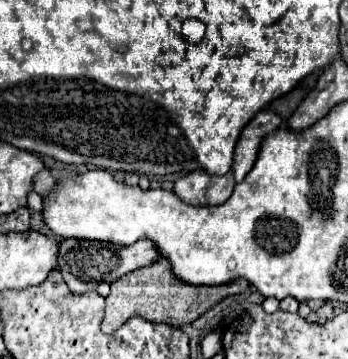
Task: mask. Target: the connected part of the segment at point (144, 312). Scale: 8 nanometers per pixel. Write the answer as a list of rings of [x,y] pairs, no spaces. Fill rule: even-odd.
[[[160,258],[158,262],[154,262],[150,266],[144,266],[144,268],[138,268],[138,270],[132,270],[130,274],[124,274],[116,282],[112,282],[110,296],[106,298],[106,316],[104,316],[104,322],[102,322],[102,330],[106,334],[112,334],[132,316],[140,316],[148,322],[164,322],[164,324],[170,324],[170,326],[192,324],[196,318],[206,314],[220,300],[228,298],[232,294],[244,292],[244,290],[236,288],[238,284],[240,282],[232,282],[232,284],[214,286],[214,288],[188,286],[186,282],[174,278],[174,274],[170,270],[170,262]]]

